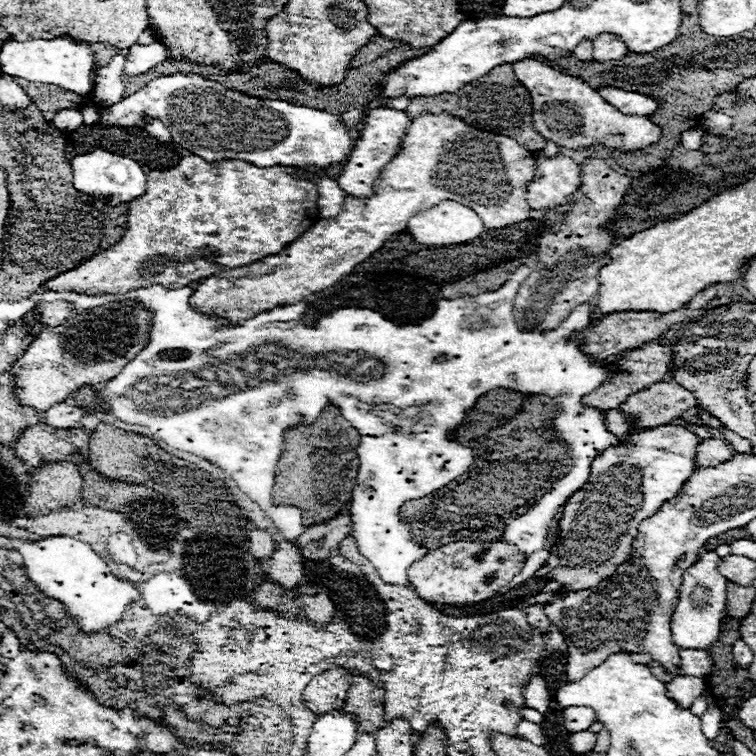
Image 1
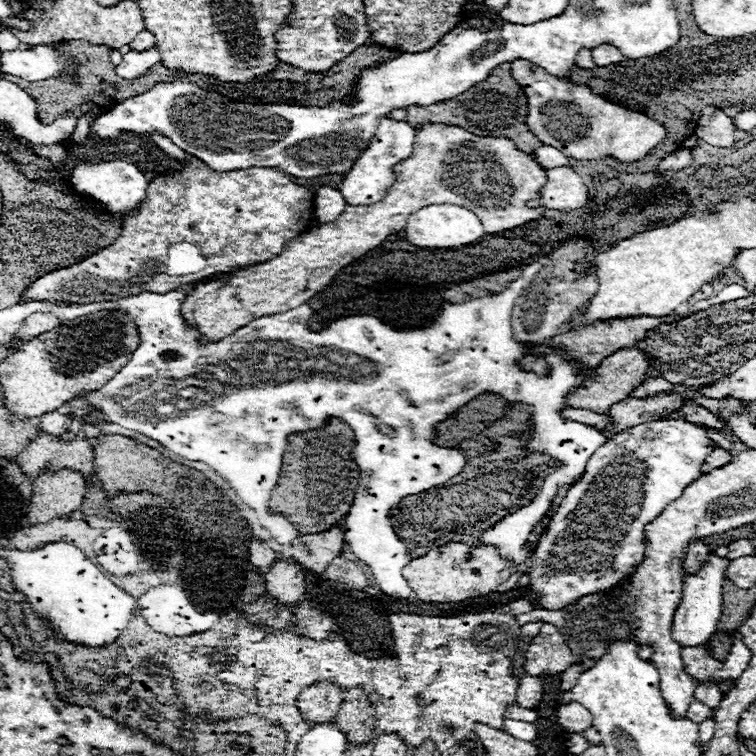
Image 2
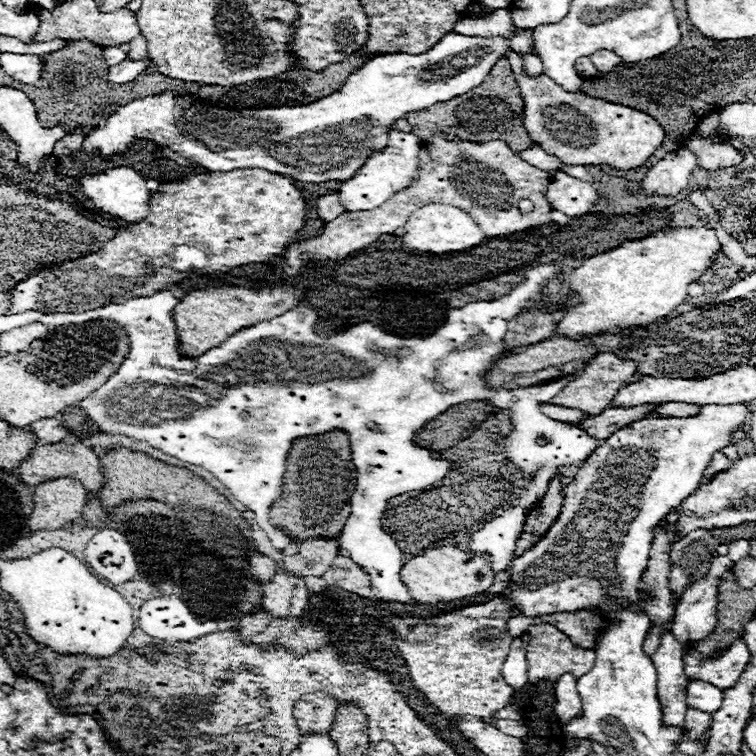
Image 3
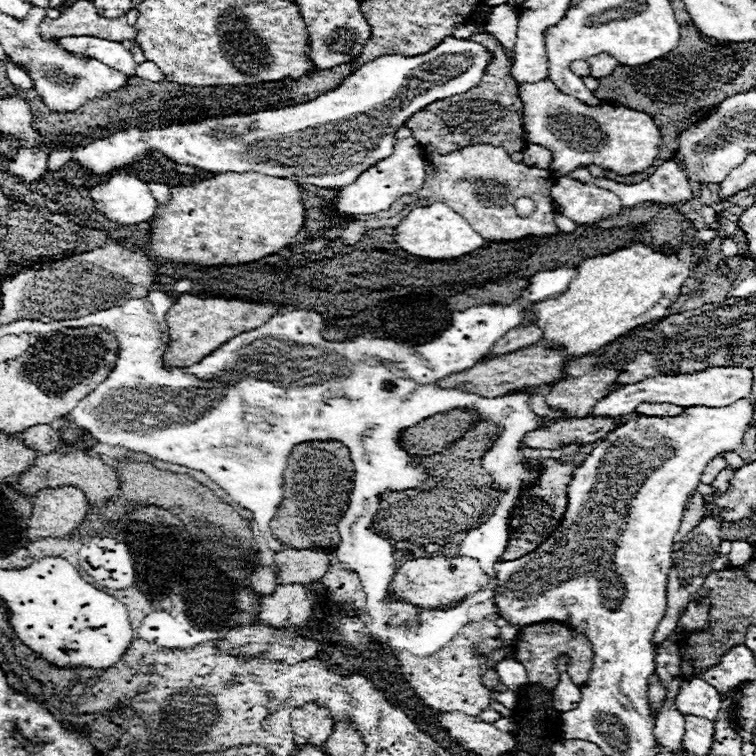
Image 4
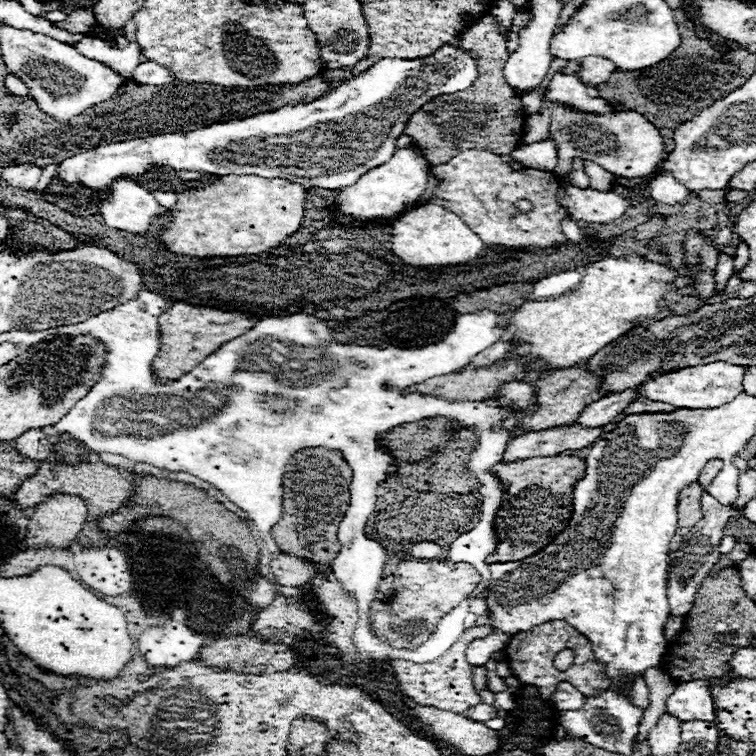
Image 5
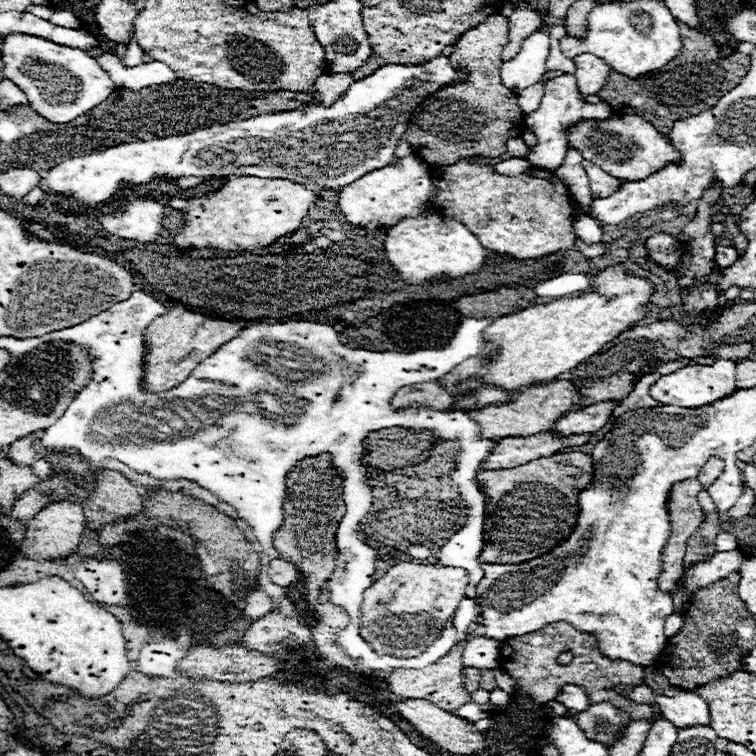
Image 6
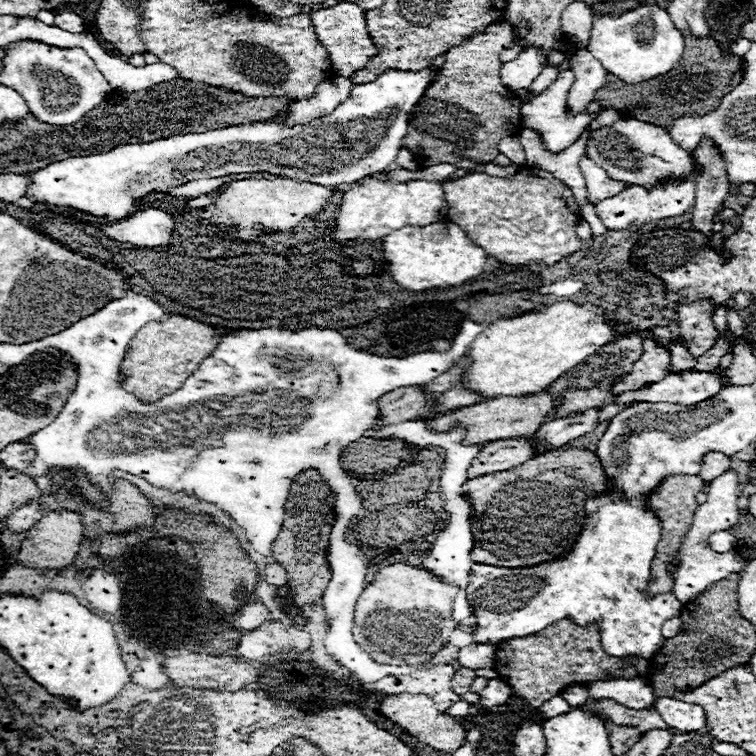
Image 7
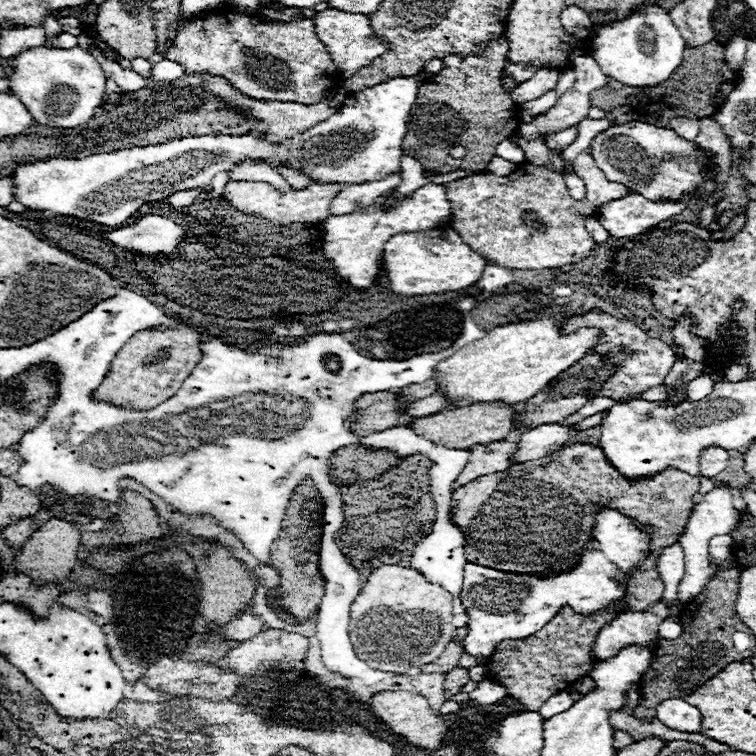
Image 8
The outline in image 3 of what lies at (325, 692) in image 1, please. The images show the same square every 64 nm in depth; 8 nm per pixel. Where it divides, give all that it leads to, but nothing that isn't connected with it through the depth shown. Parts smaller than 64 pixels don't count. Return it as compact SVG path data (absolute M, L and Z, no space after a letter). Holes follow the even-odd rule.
M316 692L308 694L308 698L296 702L294 718L302 736L306 734L328 734L334 724L336 700L330 696Z

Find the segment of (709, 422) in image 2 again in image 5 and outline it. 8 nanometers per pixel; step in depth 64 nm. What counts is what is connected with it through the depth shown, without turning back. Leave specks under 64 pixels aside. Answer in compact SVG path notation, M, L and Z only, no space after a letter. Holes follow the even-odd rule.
M642 394L630 404L624 408L624 414L640 414L640 412L672 412L674 406L668 406L668 404L660 404L660 402L654 402L654 400L648 400L644 398Z

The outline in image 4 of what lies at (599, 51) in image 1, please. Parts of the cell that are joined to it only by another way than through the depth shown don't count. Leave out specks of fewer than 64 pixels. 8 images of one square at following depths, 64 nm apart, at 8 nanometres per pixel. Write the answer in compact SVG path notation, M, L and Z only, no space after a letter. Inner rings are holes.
M598 54L598 56L592 56L586 60L590 64L590 76L600 80L600 78L606 78L608 74L612 74L612 70L618 66L618 62L608 56L608 54Z

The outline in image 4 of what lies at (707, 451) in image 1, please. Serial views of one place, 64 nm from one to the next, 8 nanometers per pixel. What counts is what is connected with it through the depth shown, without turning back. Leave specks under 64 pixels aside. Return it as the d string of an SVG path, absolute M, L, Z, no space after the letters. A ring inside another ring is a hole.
M716 456L716 458L704 468L704 474L702 474L700 482L702 482L702 484L712 484L712 480L716 478L716 474L718 474L720 470L724 470L724 466L728 466L726 460L724 460L722 456Z

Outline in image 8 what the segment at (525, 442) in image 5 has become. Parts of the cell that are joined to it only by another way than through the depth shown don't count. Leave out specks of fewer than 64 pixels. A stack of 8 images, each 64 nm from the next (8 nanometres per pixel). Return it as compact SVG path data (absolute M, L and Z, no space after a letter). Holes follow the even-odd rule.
M490 442L490 444L476 444L472 448L472 454L468 458L468 464L464 466L462 474L456 478L456 484L452 484L452 492L462 488L464 484L486 476L486 474L494 474L500 470L510 468L508 460L514 454L516 444L514 442Z

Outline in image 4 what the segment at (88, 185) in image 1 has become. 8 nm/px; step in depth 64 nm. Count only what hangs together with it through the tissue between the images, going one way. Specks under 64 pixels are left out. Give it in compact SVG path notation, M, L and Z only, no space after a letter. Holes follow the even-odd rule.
M446 38L428 54L378 56L344 78L338 88L304 104L246 116L195 118L194 122L172 120L170 126L156 126L152 130L136 124L118 130L104 140L90 142L86 148L78 148L72 154L72 160L92 178L110 176L102 184L90 188L90 198L110 222L120 226L136 226L156 216L158 202L150 188L126 170L120 170L136 164L150 152L160 152L176 164L196 166L212 174L242 174L254 170L266 176L282 176L298 184L342 188L392 154L396 142L394 134L414 112L436 100L474 88L480 82L488 60L490 54L484 46L470 40Z

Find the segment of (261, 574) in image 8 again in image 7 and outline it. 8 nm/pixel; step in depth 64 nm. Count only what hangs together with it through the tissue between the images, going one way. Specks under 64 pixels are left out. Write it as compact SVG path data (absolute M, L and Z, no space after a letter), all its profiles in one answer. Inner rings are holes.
M268 564L264 568L264 576L266 576L268 584L274 584L274 586L286 584L286 574L284 574L284 568L280 564Z

